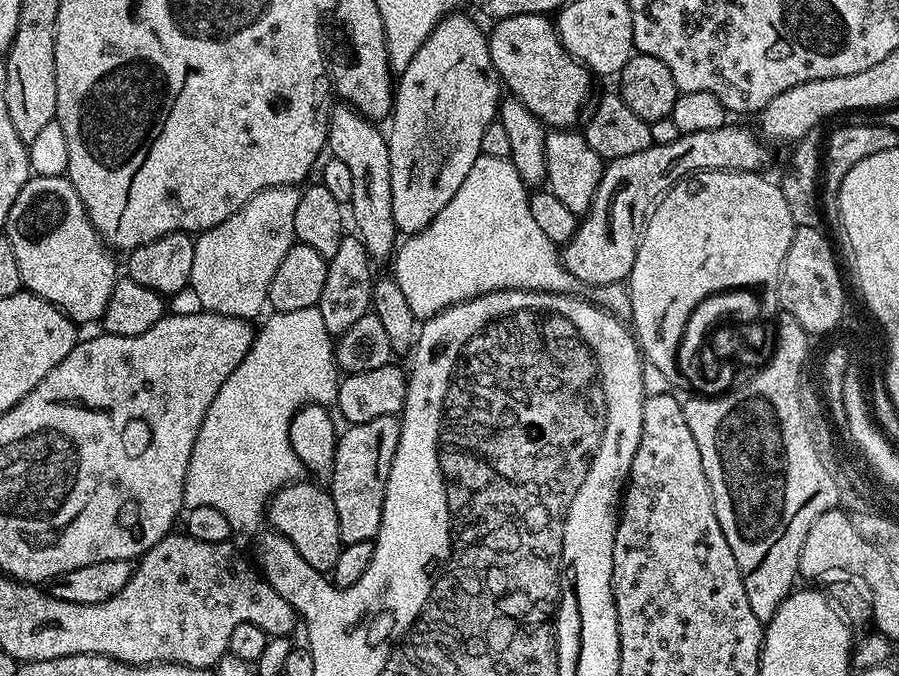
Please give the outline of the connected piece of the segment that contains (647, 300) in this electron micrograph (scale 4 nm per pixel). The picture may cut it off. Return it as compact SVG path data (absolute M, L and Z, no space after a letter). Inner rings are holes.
M759 171L755 172L697 172L691 176L685 176L677 184L673 184L659 200L656 201L646 223L643 232L640 233L640 245L638 254L634 258L634 267L630 270L626 287L632 315L630 317L631 327L634 329L636 343L640 345L643 359L647 363L658 366L662 374L666 374L669 385L676 386L681 383L682 377L678 367L678 353L680 351L680 340L684 336L684 331L688 325L688 319L692 313L699 308L700 303L708 296L715 296L718 292L727 292L729 290L748 290L752 284L768 284L779 281L782 262L786 258L786 250L790 250L792 236L797 227L790 218L790 206L786 206L786 198L782 194L779 183L775 179L767 180L766 177L760 176Z

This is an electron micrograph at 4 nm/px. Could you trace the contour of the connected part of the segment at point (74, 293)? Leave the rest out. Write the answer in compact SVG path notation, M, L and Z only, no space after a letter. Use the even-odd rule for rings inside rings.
M33 175L28 179L18 198L14 198L14 206L10 206L6 235L10 246L14 246L18 274L22 274L22 282L27 291L40 296L56 308L61 308L77 325L84 326L91 320L99 321L103 317L106 302L110 302L110 294L118 279L116 260L112 257L115 255L96 232L88 212L84 209L82 198L78 198L78 190L74 190L67 175L54 178Z

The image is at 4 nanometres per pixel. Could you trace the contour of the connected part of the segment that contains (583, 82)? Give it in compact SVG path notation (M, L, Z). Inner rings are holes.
M518 14L497 20L487 33L490 58L494 62L503 87L520 100L549 129L571 129L585 111L584 103L592 92L593 73L576 61L560 45L555 23L547 15ZM580 111L581 116L580 116ZM580 116L580 117L579 117Z

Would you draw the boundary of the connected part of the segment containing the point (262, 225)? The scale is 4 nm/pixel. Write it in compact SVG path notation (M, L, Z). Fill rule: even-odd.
M296 186L262 190L254 194L254 198L250 198L250 202L242 206L242 210L230 214L226 222L218 222L218 226L208 228L202 233L202 239L196 250L196 265L194 270L190 270L192 279L190 286L198 293L198 299L202 302L205 312L252 320L263 308L266 308L268 291L274 282L274 274L278 274L282 258L286 258L293 244L297 243L294 210L298 210L300 193L301 189Z

